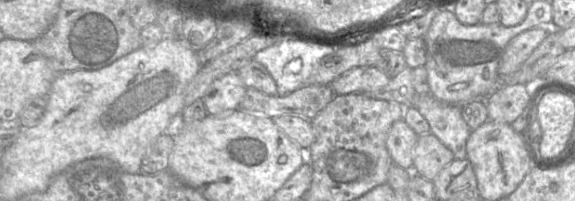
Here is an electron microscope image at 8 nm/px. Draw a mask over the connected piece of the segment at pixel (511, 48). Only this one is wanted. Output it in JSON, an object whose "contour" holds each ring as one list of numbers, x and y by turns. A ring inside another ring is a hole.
{"contour":[[534,27,511,39,499,61,498,74,509,75,516,72,549,33,547,29]]}

